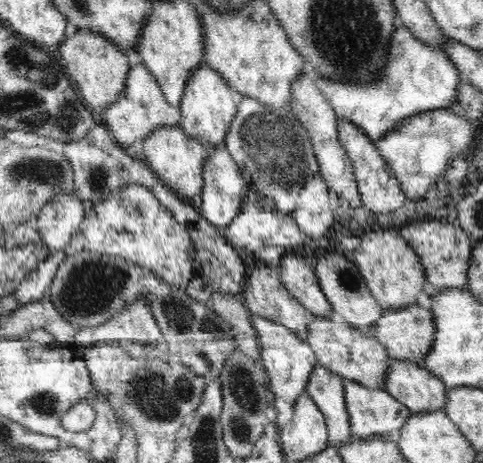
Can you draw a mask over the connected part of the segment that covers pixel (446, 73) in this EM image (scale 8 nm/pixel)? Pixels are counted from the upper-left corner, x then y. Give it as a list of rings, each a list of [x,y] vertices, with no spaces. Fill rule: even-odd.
[[[405,25],[395,27],[389,41],[385,71],[377,81],[355,85],[317,78],[317,87],[333,106],[338,119],[346,119],[375,142],[397,129],[405,119],[431,109],[449,109],[457,102],[460,73],[441,49],[423,43]]]

